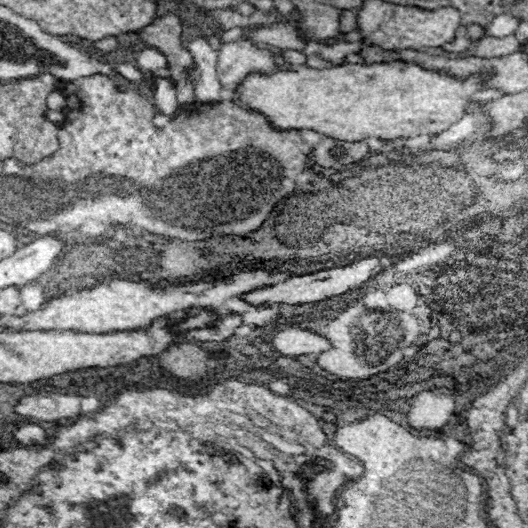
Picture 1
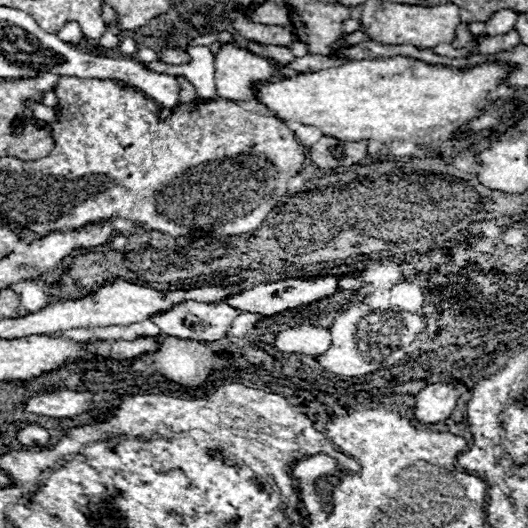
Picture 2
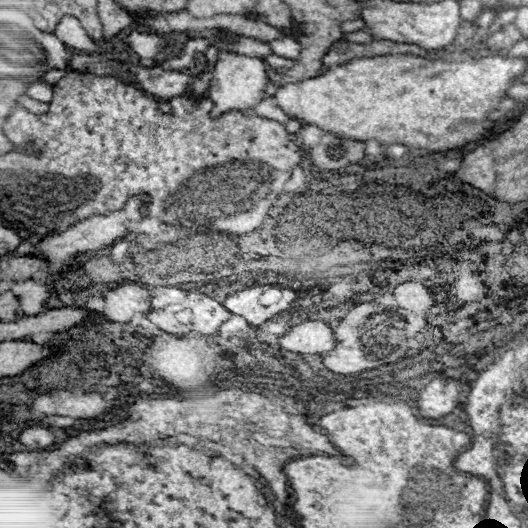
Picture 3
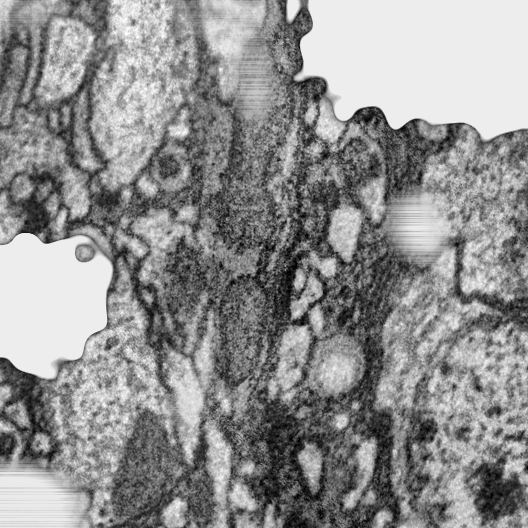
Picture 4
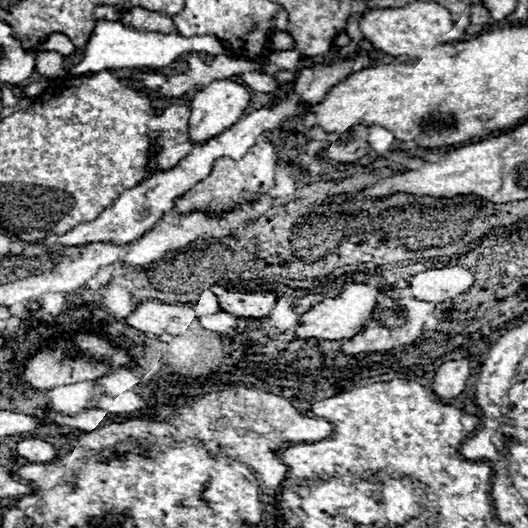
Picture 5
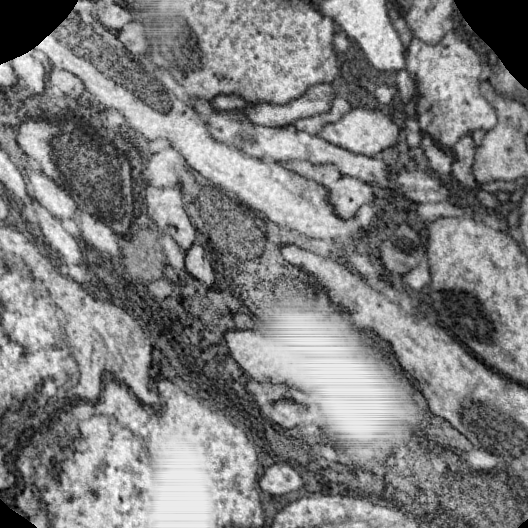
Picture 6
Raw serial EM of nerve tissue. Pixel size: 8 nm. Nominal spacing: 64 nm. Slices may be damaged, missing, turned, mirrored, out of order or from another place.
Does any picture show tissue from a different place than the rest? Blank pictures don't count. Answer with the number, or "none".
none

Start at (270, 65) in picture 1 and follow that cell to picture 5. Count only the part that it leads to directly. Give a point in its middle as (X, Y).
(221, 106)

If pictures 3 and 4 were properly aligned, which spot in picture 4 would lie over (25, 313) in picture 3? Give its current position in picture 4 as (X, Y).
(255, 508)

